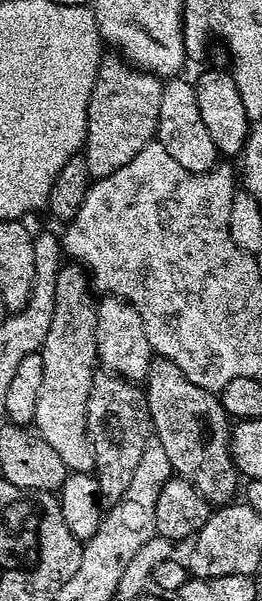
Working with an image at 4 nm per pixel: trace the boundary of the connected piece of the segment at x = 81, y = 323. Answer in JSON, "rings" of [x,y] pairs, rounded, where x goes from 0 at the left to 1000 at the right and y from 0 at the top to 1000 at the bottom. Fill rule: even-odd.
{"rings":[[[282,436],[244,438],[218,456],[202,529],[156,581],[164,621],[126,712],[160,732],[202,742],[260,787],[347,785],[363,777],[363,757],[332,734],[332,677],[340,649],[370,624],[363,544],[378,522],[347,493],[355,479],[332,454]]]}

